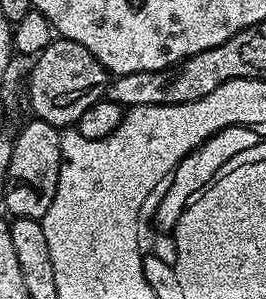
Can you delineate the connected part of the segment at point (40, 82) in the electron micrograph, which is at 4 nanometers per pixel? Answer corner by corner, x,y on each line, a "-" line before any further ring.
55,38
39,52
30,68
30,81
26,84
26,96
37,119
48,122
53,128
65,130
77,125
78,119
97,100
107,95
111,73
80,42

